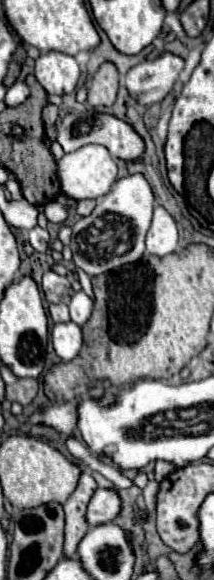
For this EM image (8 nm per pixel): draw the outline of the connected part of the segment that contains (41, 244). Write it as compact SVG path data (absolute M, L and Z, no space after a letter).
M34 227L32 231L28 231L28 243L32 245L34 251L38 251L38 253L46 253L48 247L50 247L48 231L42 229L42 227Z

